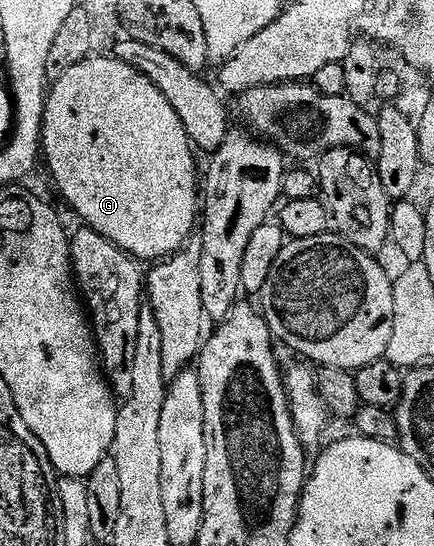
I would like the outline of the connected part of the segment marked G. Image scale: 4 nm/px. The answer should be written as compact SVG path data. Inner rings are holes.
M108 55L108 57L90 56L82 63L63 70L57 77L60 78L57 81L55 78L51 82L44 108L42 157L46 165L48 161L48 169L52 172L52 177L56 180L61 195L68 200L69 207L84 220L81 222L87 228L98 231L98 235L110 239L110 243L114 243L123 253L127 253L133 259L155 263L180 252L189 238L193 236L192 228L195 225L197 228L198 218L202 213L202 177L199 172L196 174L195 155L197 156L197 154L194 152L192 141L186 135L186 127L182 125L182 119L178 119L178 111L174 111L174 107L170 107L170 99L166 99L166 95L162 95L162 91L158 91L156 84L150 79L146 79L146 75L134 71L134 67L122 63L114 55Z

